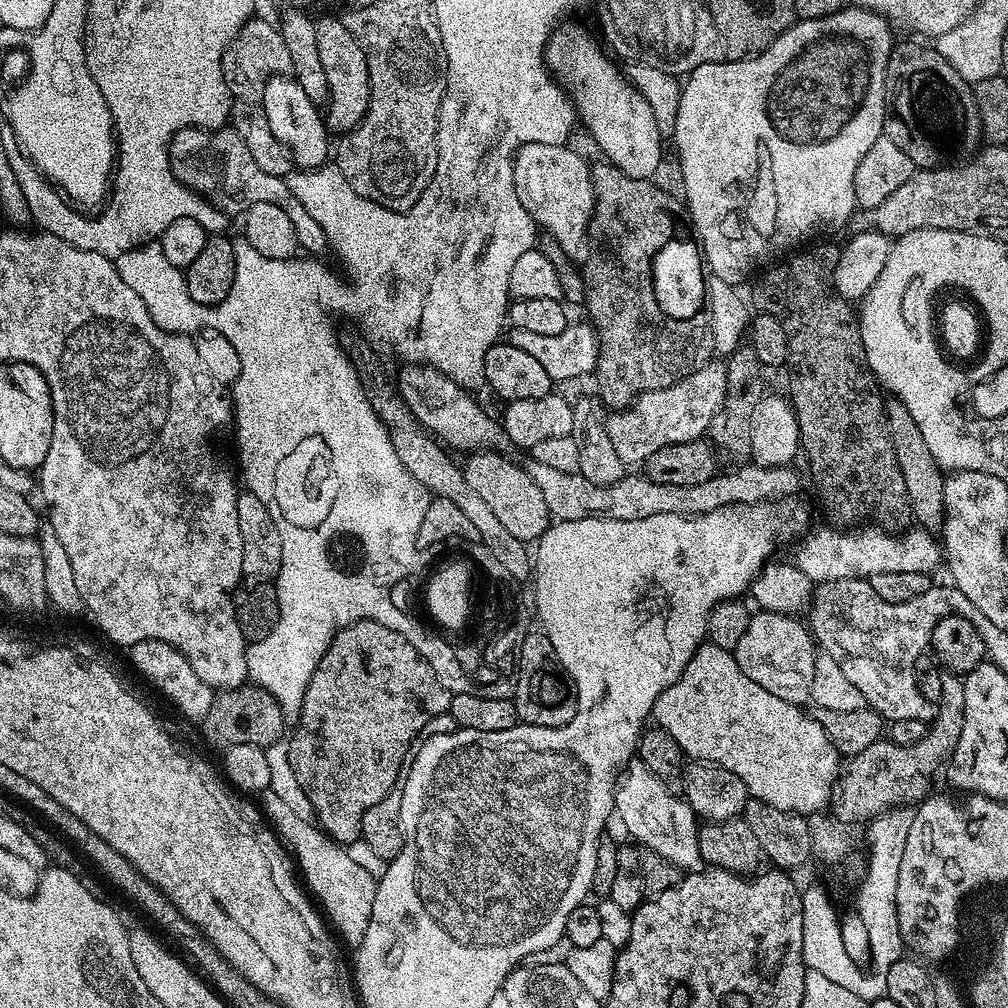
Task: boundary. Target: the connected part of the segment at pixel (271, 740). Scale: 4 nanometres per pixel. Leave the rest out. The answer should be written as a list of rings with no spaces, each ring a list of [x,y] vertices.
[[[251,682],[244,683],[241,688],[226,688],[217,691],[212,697],[210,714],[206,714],[202,722],[205,742],[213,744],[217,750],[230,746],[269,748],[285,735],[284,727],[286,727],[286,721],[274,694],[270,694],[265,688],[259,688]]]

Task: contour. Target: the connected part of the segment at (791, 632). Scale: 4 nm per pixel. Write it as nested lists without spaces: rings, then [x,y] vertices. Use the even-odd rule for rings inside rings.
[[[757,611],[750,626],[746,626],[746,634],[742,634],[734,655],[742,674],[758,682],[762,690],[770,690],[774,698],[801,706],[811,701],[818,645],[812,639],[811,631],[797,617]]]

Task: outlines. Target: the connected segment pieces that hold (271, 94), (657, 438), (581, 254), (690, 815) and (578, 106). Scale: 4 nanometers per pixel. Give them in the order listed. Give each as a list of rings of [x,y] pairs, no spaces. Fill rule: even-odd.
[[[269,76],[262,85],[262,103],[266,122],[270,122],[270,130],[274,130],[274,138],[278,138],[292,156],[292,163],[297,169],[311,170],[322,168],[330,160],[330,133],[321,109],[310,98],[306,98],[306,90],[298,86],[291,76]]]
[[[709,362],[662,390],[643,392],[630,407],[613,411],[608,417],[610,442],[626,466],[643,465],[662,446],[701,439],[707,433],[714,414],[724,404],[726,367]]]
[[[523,144],[515,158],[514,186],[537,229],[552,236],[572,260],[583,262],[588,256],[590,225],[596,211],[589,161],[584,161],[568,144]]]
[[[638,758],[630,760],[617,779],[614,812],[617,817],[620,815],[625,830],[633,836],[631,839],[637,845],[662,854],[662,858],[670,858],[670,862],[677,864],[681,870],[697,867],[700,843],[696,813],[687,800],[670,794],[670,790],[666,790],[661,780]]]
[[[564,27],[553,31],[544,48],[548,71],[568,93],[579,123],[588,127],[593,142],[604,151],[603,159],[630,178],[652,180],[660,168],[662,137],[650,102],[616,69],[617,61],[608,60],[609,53],[599,43],[596,45],[580,28]]]

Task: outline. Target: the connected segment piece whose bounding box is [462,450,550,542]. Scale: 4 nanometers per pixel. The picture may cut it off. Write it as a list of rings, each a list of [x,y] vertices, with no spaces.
[[[495,450],[473,452],[465,459],[468,461],[463,461],[464,477],[472,489],[489,504],[490,510],[494,510],[498,522],[506,526],[509,534],[525,542],[539,541],[540,535],[550,526],[546,498],[542,498],[542,490],[534,486],[534,478],[530,478],[530,474],[526,474],[519,463],[515,464],[508,458]]]

